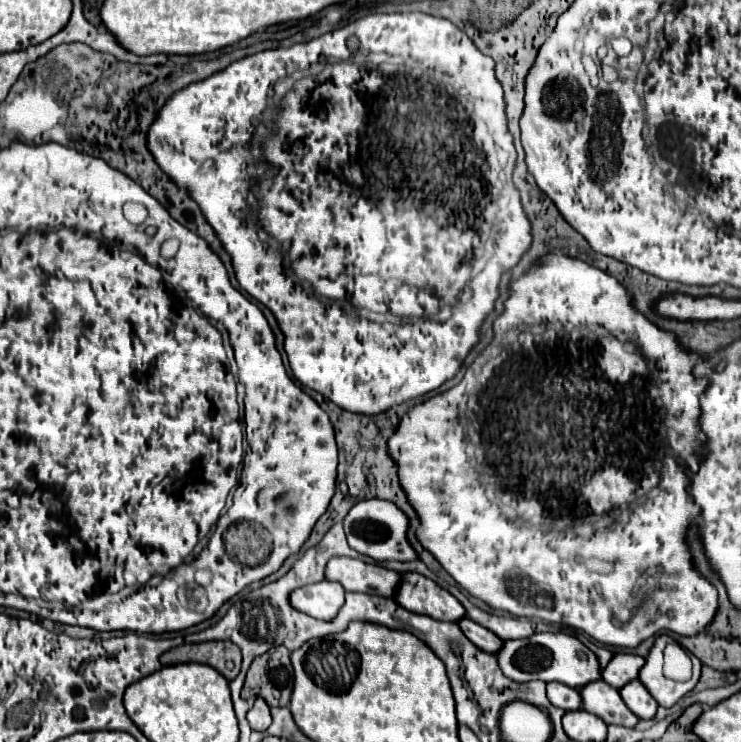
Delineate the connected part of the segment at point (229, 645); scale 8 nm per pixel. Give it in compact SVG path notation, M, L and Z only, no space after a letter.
M230 640L226 642L198 642L198 644L182 644L172 648L160 656L162 666L180 664L180 662L198 662L216 668L228 680L234 680L240 672L242 654L238 646Z

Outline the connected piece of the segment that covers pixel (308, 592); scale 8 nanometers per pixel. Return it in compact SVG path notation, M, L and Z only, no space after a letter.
M322 580L304 588L298 588L290 594L290 606L304 614L310 614L318 620L332 620L334 614L342 608L344 590L338 582Z

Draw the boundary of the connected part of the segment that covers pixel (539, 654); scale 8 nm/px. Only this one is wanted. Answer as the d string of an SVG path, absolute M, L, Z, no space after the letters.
M532 634L520 640L504 640L502 648L496 652L500 670L514 682L562 682L572 688L582 688L592 680L600 680L600 666L596 656L574 636L568 634Z

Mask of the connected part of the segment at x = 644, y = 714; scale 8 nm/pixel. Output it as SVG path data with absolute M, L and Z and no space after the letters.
M640 680L628 682L622 690L620 690L622 700L626 702L626 706L640 718L640 720L652 720L656 716L656 708L658 704L654 702L654 698L650 696L650 692L642 686Z

